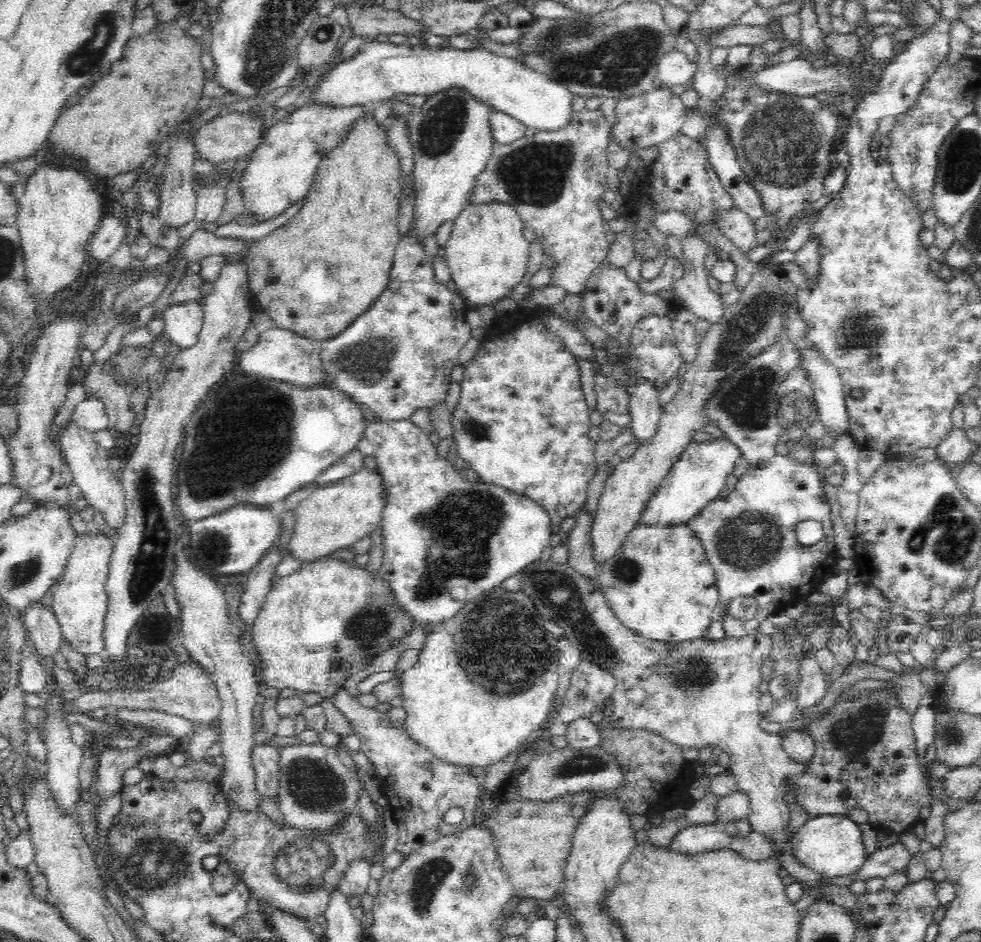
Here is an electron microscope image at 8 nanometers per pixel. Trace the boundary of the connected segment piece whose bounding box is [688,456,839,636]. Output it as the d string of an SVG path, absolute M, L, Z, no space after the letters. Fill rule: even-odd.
M776 456L764 469L750 469L737 480L736 488L726 497L714 499L688 520L688 525L702 539L717 577L718 591L724 608L729 598L744 595L752 597L757 604L755 615L744 622L728 616L724 618L724 630L728 636L740 636L736 632L752 632L756 626L768 616L781 612L798 600L816 592L818 586L836 571L837 559L835 551L834 522L832 522L832 506L826 498L826 490L822 484L821 467L816 460L800 462L794 456ZM803 520L817 520L822 523L823 537L814 546L800 546L797 543L794 526Z

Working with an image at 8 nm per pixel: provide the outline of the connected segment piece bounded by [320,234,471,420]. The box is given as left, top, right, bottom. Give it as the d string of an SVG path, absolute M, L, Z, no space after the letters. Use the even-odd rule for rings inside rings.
M406 234L397 244L387 287L342 332L320 342L322 364L327 374L335 378L336 390L348 395L354 403L366 404L376 418L408 419L416 408L431 410L444 400L450 373L460 364L458 352L470 340L471 328L465 321L468 309L462 297L437 282L423 247Z

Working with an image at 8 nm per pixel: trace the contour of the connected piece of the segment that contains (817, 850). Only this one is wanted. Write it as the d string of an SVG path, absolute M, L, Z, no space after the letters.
M844 813L809 817L792 835L790 843L791 855L802 868L828 878L852 874L864 862L867 855L859 824Z

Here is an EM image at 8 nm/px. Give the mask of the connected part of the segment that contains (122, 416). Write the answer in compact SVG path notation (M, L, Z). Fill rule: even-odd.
M94 359L85 376L85 388L88 397L101 404L103 416L108 422L107 429L117 431L125 436L134 423L134 413L129 411L130 403L128 400L130 393L126 391L126 387L116 384L114 377L106 372L106 364Z

